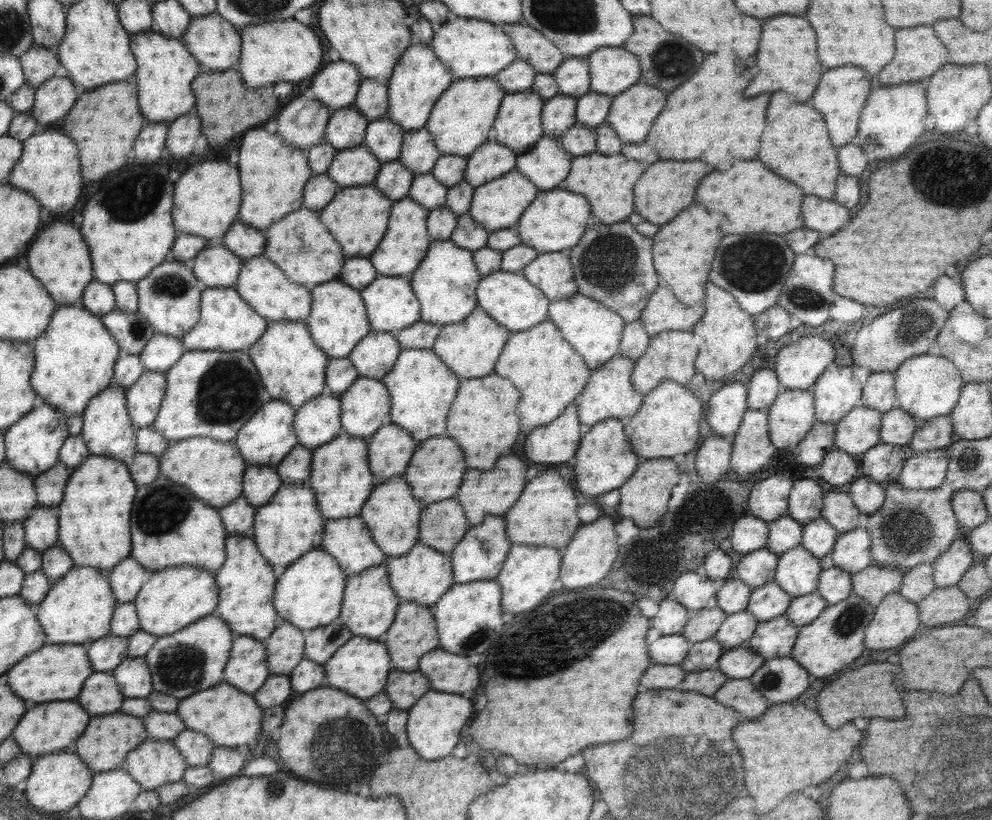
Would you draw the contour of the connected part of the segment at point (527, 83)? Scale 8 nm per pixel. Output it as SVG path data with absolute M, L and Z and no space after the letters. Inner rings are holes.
M517 58L492 78L498 81L506 94L523 93L530 90L537 73L528 62Z

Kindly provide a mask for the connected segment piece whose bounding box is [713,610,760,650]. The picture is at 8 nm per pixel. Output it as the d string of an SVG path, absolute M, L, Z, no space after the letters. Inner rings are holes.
M747 610L735 612L725 617L713 638L723 644L724 650L732 649L744 641L748 642L759 623L760 621Z

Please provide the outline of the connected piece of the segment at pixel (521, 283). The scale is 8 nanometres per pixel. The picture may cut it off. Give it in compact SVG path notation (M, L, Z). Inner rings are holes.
M500 270L483 275L477 284L476 296L477 307L512 333L528 330L548 318L548 297L526 279L522 272L513 273Z

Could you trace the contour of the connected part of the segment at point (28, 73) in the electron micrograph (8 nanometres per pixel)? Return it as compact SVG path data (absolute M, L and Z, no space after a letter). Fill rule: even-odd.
M32 44L31 47L19 56L24 71L25 82L38 88L43 82L50 80L60 68L57 53L49 48Z

